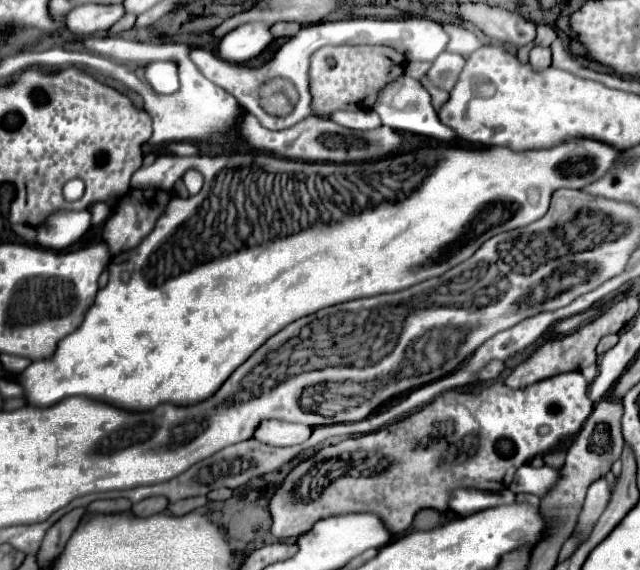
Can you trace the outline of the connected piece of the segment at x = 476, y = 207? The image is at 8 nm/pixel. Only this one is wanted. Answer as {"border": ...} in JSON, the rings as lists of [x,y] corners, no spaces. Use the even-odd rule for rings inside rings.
{"border":[[[571,139],[571,141],[565,141],[565,143],[561,143],[561,145],[555,145],[555,147],[549,147],[549,149],[539,149],[539,151],[511,151],[511,149],[507,149],[507,147],[497,147],[497,145],[493,145],[493,147],[465,147],[465,145],[457,145],[457,147],[449,147],[449,145],[447,145],[447,147],[445,147],[445,145],[439,145],[439,147],[423,147],[423,149],[417,149],[417,151],[409,151],[409,153],[397,153],[397,155],[395,155],[395,157],[385,157],[385,159],[381,159],[381,161],[365,161],[365,163],[339,163],[339,165],[335,165],[335,163],[305,163],[305,161],[287,161],[287,159],[281,159],[281,157],[273,157],[273,155],[267,155],[267,153],[251,153],[251,151],[247,151],[247,153],[237,153],[237,155],[227,155],[227,154],[222,154],[222,155],[219,155],[219,156],[214,156],[214,157],[211,157],[211,156],[206,156],[206,155],[197,155],[197,156],[193,156],[193,157],[177,157],[177,155],[171,155],[171,154],[160,154],[160,155],[159,155],[159,157],[157,157],[157,161],[155,161],[155,163],[153,163],[153,165],[149,165],[149,167],[141,167],[141,169],[137,169],[137,171],[135,171],[135,173],[133,173],[133,177],[131,177],[131,187],[133,187],[133,189],[135,189],[135,187],[139,187],[139,189],[147,189],[147,187],[153,187],[153,189],[173,189],[173,185],[175,185],[175,181],[177,181],[177,179],[181,179],[181,177],[183,177],[183,175],[185,175],[185,173],[187,173],[187,171],[189,171],[189,169],[197,169],[197,171],[199,171],[199,173],[201,173],[201,175],[203,175],[203,179],[205,179],[205,185],[203,185],[203,189],[201,189],[201,193],[197,193],[197,195],[193,195],[193,197],[173,197],[173,199],[171,199],[171,203],[169,203],[169,205],[167,205],[167,209],[165,209],[165,213],[163,213],[163,217],[159,217],[159,221],[157,221],[157,225],[155,225],[155,229],[153,229],[153,231],[151,231],[151,233],[149,233],[149,237],[147,237],[147,239],[143,239],[143,241],[141,241],[141,245],[139,245],[139,247],[135,247],[135,249],[133,249],[133,251],[127,251],[127,253],[121,253],[121,255],[117,255],[117,257],[113,257],[113,263],[111,263],[111,279],[109,279],[109,283],[107,283],[107,287],[103,287],[103,289],[101,289],[101,291],[99,291],[99,293],[97,293],[97,299],[95,299],[95,303],[93,303],[93,307],[91,307],[91,309],[89,309],[89,311],[87,311],[87,315],[85,315],[85,319],[83,319],[83,325],[81,325],[81,327],[79,327],[79,329],[77,329],[77,331],[75,331],[75,333],[71,333],[71,337],[65,337],[65,339],[63,339],[63,341],[61,341],[61,343],[59,343],[59,353],[55,353],[55,357],[51,357],[51,361],[33,361],[33,363],[31,363],[31,365],[29,365],[29,367],[27,367],[27,369],[25,369],[25,371],[23,371],[23,373],[21,373],[21,375],[19,375],[19,383],[21,383],[21,385],[23,385],[23,387],[25,387],[25,391],[27,391],[27,403],[29,403],[29,405],[35,405],[35,407],[51,407],[51,405],[55,405],[55,403],[59,403],[59,401],[61,401],[61,399],[65,399],[65,397],[71,397],[71,395],[85,395],[85,397],[89,397],[89,399],[99,399],[99,401],[105,401],[105,403],[111,403],[111,405],[117,405],[117,407],[121,407],[121,409],[129,409],[129,411],[149,411],[149,409],[153,409],[153,407],[157,407],[157,405],[161,405],[161,403],[175,403],[175,405],[193,405],[193,403],[197,403],[197,401],[203,401],[203,399],[207,399],[207,397],[211,397],[211,395],[213,395],[213,393],[215,393],[215,391],[217,391],[217,389],[219,389],[219,387],[221,387],[221,385],[223,385],[223,381],[225,381],[225,379],[227,379],[227,377],[229,377],[229,375],[231,375],[231,373],[233,373],[233,371],[235,371],[235,369],[237,369],[237,367],[239,367],[239,365],[241,365],[241,363],[243,363],[243,361],[247,361],[247,359],[249,359],[249,357],[251,357],[251,355],[253,355],[253,351],[257,351],[257,349],[259,349],[259,347],[261,347],[261,345],[263,345],[263,343],[265,343],[265,341],[267,341],[267,339],[269,339],[269,337],[273,337],[273,335],[275,335],[275,333],[279,333],[279,331],[281,331],[281,329],[283,329],[283,327],[287,327],[287,325],[289,325],[289,323],[293,323],[293,321],[297,321],[297,319],[301,319],[301,317],[305,317],[305,315],[313,315],[313,313],[317,313],[317,311],[319,311],[319,309],[325,309],[325,307],[331,307],[331,305],[339,305],[339,303],[345,303],[345,301],[351,301],[351,299],[361,299],[361,297],[373,297],[373,295],[379,295],[379,293],[395,293],[395,291],[399,291],[399,289],[405,289],[405,287],[411,287],[411,285],[415,285],[415,283],[419,283],[419,281],[425,281],[425,279],[431,279],[431,277],[437,277],[437,275],[443,275],[443,273],[445,273],[445,271],[447,271],[447,269],[453,269],[453,267],[455,267],[455,265],[459,265],[459,263],[463,263],[463,261],[465,261],[465,259],[469,259],[469,257],[471,257],[471,255],[473,255],[473,253],[475,253],[475,249],[479,249],[479,247],[481,247],[481,245],[483,245],[483,243],[485,243],[485,241],[487,241],[487,239],[489,239],[489,237],[491,237],[491,235],[495,235],[495,233],[503,233],[503,231],[511,231],[511,229],[517,229],[517,227],[525,227],[525,225],[529,225],[529,223],[533,223],[533,221],[537,221],[537,219],[541,219],[541,217],[543,217],[543,215],[545,215],[545,213],[547,213],[547,209],[549,209],[549,205],[547,205],[547,199],[549,199],[549,201],[551,201],[551,195],[553,195],[553,193],[555,193],[555,191],[557,191],[557,189],[561,189],[561,187],[571,187],[571,189],[583,189],[583,187],[585,187],[585,185],[591,185],[591,183],[593,183],[593,181],[597,181],[597,179],[601,179],[601,177],[603,177],[603,175],[607,175],[607,173],[609,173],[609,171],[611,171],[611,169],[613,169],[613,165],[615,165],[615,159],[617,159],[617,157],[619,157],[619,155],[621,155],[621,151],[619,151],[619,149],[617,149],[617,147],[613,147],[613,145],[605,145],[605,143],[601,143],[601,141],[595,141],[595,139]],[[567,159],[569,159],[569,167],[571,167],[571,165],[575,165],[575,163],[591,163],[591,167],[589,167],[589,169],[587,169],[587,173],[583,173],[583,175],[581,175],[581,173],[571,173],[571,169],[565,169],[565,165],[567,165]],[[247,167],[251,167],[251,169],[253,169],[253,187],[263,187],[263,189],[267,189],[267,191],[265,191],[265,193],[267,193],[267,195],[273,195],[273,193],[279,193],[279,189],[277,189],[277,187],[279,187],[279,183],[277,183],[277,181],[275,181],[275,177],[283,177],[283,179],[281,179],[281,181],[291,181],[291,183],[289,183],[289,185],[283,185],[283,189],[281,189],[281,193],[289,193],[289,195],[293,195],[293,199],[295,199],[295,197],[299,197],[299,195],[303,195],[303,193],[305,193],[305,195],[309,195],[309,193],[307,193],[307,181],[315,181],[315,179],[317,179],[317,175],[319,175],[319,177],[323,177],[323,179],[327,179],[327,181],[329,181],[329,183],[331,183],[331,181],[333,181],[333,189],[349,189],[349,191],[347,191],[347,193],[349,193],[349,195],[345,195],[345,197],[349,197],[349,205],[347,205],[347,207],[345,207],[345,211],[343,211],[343,213],[341,213],[341,217],[337,217],[337,215],[333,215],[333,219],[329,219],[329,221],[327,221],[327,219],[321,219],[321,217],[319,217],[319,215],[317,215],[317,219],[313,219],[313,217],[311,217],[311,221],[309,221],[309,225],[307,225],[307,227],[301,227],[301,231],[297,231],[297,233],[291,233],[291,235],[279,235],[279,237],[275,237],[275,239],[269,239],[269,241],[263,241],[263,243],[259,243],[259,245],[247,245],[247,241],[245,241],[245,245],[243,245],[243,247],[241,247],[241,249],[237,249],[237,251],[231,251],[231,253],[227,253],[227,241],[229,241],[229,239],[225,239],[225,237],[227,237],[227,225],[225,225],[225,221],[227,221],[227,201],[229,201],[229,199],[227,199],[227,197],[225,197],[225,201],[223,201],[223,199],[221,199],[221,193],[219,193],[219,189],[217,189],[217,187],[221,187],[221,185],[219,185],[219,183],[223,183],[223,181],[225,181],[225,183],[227,183],[227,181],[229,181],[229,183],[233,183],[233,181],[235,181],[235,179],[237,179],[237,177],[235,177],[235,175],[239,175],[239,179],[241,179],[241,177],[243,177],[243,183],[245,183],[245,175],[243,175],[243,173],[245,173],[245,171],[243,171],[243,169],[247,169]]]}

